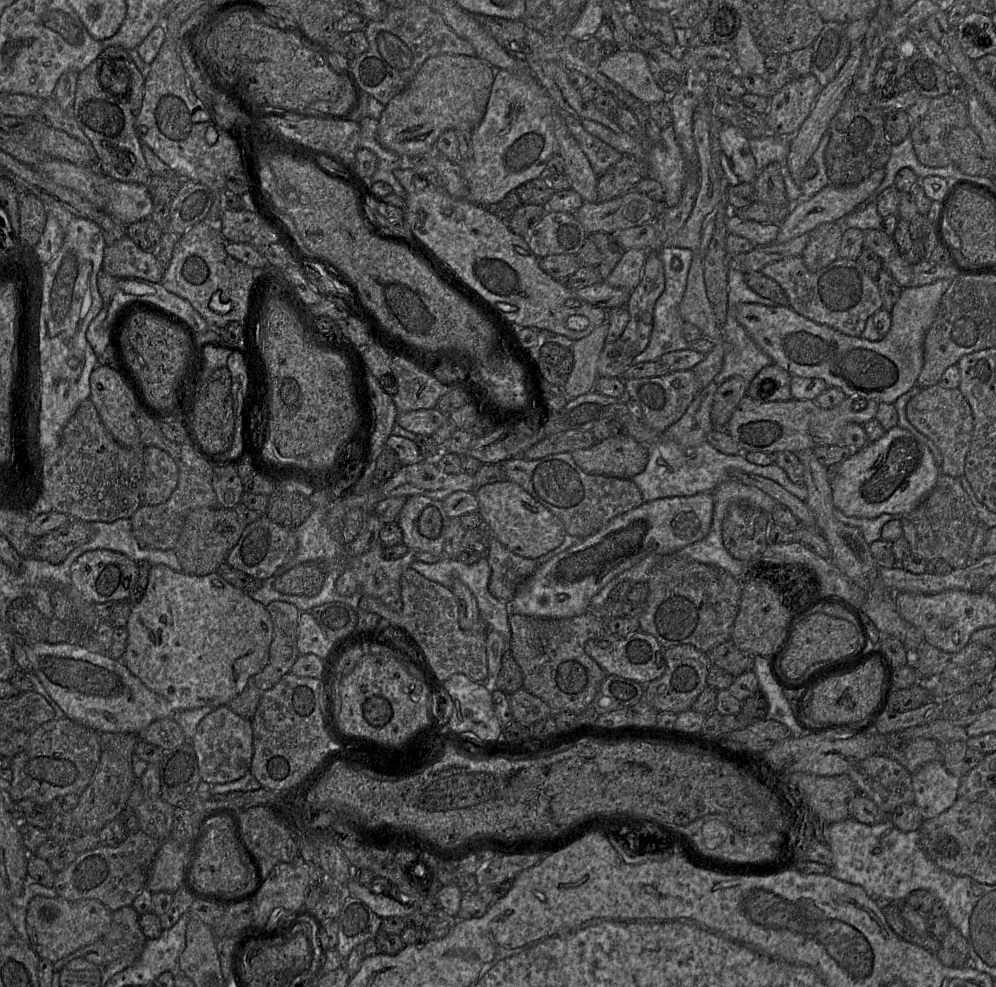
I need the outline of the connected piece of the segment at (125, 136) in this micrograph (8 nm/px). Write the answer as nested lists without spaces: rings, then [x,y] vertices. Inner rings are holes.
[[[110,46],[84,70],[79,72],[74,101],[74,118],[84,134],[89,138],[97,155],[97,162],[91,167],[98,167],[104,175],[113,180],[147,185],[151,177],[136,128],[136,118],[140,112],[145,76],[137,68],[129,50],[120,46]],[[104,63],[109,63],[112,70],[121,72],[122,81],[127,80],[127,91],[124,95],[115,95],[103,88],[100,73]]]

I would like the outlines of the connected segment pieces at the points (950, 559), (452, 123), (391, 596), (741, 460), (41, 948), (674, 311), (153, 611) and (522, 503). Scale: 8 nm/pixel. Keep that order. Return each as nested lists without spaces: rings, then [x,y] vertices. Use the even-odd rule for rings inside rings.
[[[940,473],[929,495],[900,518],[911,552],[925,560],[942,559],[952,568],[968,564],[968,551],[979,523],[977,512],[958,479]]]
[[[440,54],[429,58],[410,84],[386,104],[378,120],[378,141],[403,157],[420,158],[445,130],[473,130],[485,114],[495,73],[477,56]]]
[[[380,542],[360,556],[348,557],[347,555],[347,567],[343,574],[336,580],[335,589],[342,596],[351,596],[355,592],[359,592],[363,596],[370,596],[379,600],[394,611],[399,611],[402,609],[403,604],[400,579],[404,571],[411,567],[411,564],[415,561],[436,563],[443,556],[436,556],[417,549],[410,549],[401,558],[387,560],[384,557],[383,550],[384,546]]]
[[[712,382],[702,389],[683,416],[662,433],[660,441],[654,445],[646,446],[648,448],[647,465],[641,473],[632,478],[642,494],[644,502],[712,492],[719,484],[733,479],[734,472],[760,475],[771,479],[806,502],[806,487],[793,483],[787,473],[777,464],[773,463],[767,466],[753,464],[746,459],[742,452],[736,455],[727,455],[718,451],[708,442],[707,435],[714,429],[711,421],[711,408],[718,386]]]
[[[34,897],[26,915],[29,945],[40,960],[52,964],[102,937],[110,927],[112,912],[98,900],[68,901],[57,897]]]
[[[662,247],[658,250],[658,255],[663,263],[665,274],[665,289],[657,299],[653,312],[653,329],[651,332],[649,343],[646,349],[634,357],[632,364],[643,362],[657,362],[660,357],[666,353],[678,350],[686,350],[690,347],[690,343],[683,336],[683,326],[685,321],[680,315],[679,305],[683,299],[686,287],[688,273],[694,257],[695,251],[687,248],[679,247]],[[678,258],[681,267],[678,270],[672,268],[672,260]]]
[[[164,564],[152,565],[146,590],[140,601],[131,606],[125,628],[128,632],[128,638],[121,661],[147,688],[164,697],[174,711],[184,711],[204,706],[219,707],[227,705],[244,690],[248,679],[261,672],[267,665],[270,645],[274,637],[272,619],[266,606],[227,582],[216,571],[205,576],[195,576],[186,574],[183,571],[176,572]]]
[[[509,480],[498,481],[479,486],[474,493],[483,526],[511,552],[537,559],[562,544],[566,532],[561,521],[519,484]]]

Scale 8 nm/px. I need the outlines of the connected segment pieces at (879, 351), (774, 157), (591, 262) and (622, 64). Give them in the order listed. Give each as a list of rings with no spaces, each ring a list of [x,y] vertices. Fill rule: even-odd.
[[[940,279],[919,287],[902,288],[901,295],[891,311],[891,327],[878,341],[870,341],[860,336],[843,334],[830,326],[807,319],[789,306],[769,307],[757,303],[740,303],[736,307],[738,322],[744,327],[755,344],[773,361],[792,376],[821,378],[829,387],[839,388],[846,396],[873,399],[877,403],[893,404],[899,396],[916,385],[924,363],[924,341],[931,327],[941,298],[953,279]]]
[[[766,135],[750,138],[749,145],[756,161],[756,170],[761,173],[769,164],[779,163],[786,169],[786,162],[791,150],[792,136]]]
[[[605,232],[588,234],[577,257],[582,266],[596,269],[601,279],[606,279],[624,255],[625,249]]]
[[[618,49],[603,57],[599,71],[645,104],[667,101],[669,95],[655,82],[645,53]]]

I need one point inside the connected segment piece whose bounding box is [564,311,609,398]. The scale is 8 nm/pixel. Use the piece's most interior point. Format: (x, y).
(586, 351)

